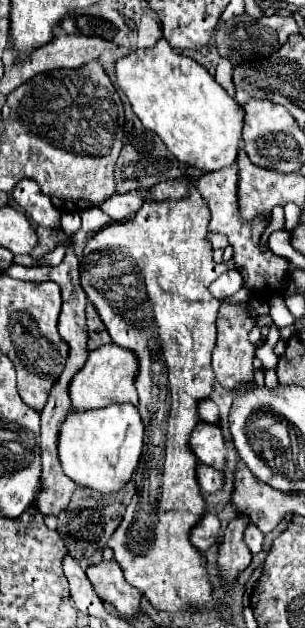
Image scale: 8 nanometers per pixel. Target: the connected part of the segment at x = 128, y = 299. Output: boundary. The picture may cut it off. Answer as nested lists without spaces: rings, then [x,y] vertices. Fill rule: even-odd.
[[[187,184],[187,196],[185,198],[179,198],[179,200],[165,200],[165,202],[159,202],[159,200],[147,200],[143,202],[143,206],[139,208],[139,212],[135,214],[135,218],[127,220],[127,222],[113,222],[109,226],[105,226],[103,230],[99,230],[97,234],[93,234],[87,244],[85,244],[85,250],[83,250],[83,258],[81,258],[81,286],[89,298],[89,302],[97,308],[103,324],[107,326],[109,330],[109,336],[115,344],[127,348],[127,350],[133,350],[139,358],[139,374],[135,378],[135,388],[139,392],[139,414],[141,414],[141,420],[143,420],[143,426],[145,426],[145,446],[143,446],[143,454],[141,454],[141,460],[139,460],[139,466],[137,466],[137,472],[135,472],[135,494],[131,498],[131,504],[127,506],[127,512],[123,516],[123,522],[119,524],[119,528],[115,530],[115,534],[111,536],[111,540],[107,542],[107,546],[115,552],[115,560],[119,562],[123,574],[125,574],[125,580],[129,580],[131,586],[135,586],[137,590],[141,590],[141,594],[145,598],[149,598],[149,602],[159,608],[159,610],[167,610],[167,612],[177,612],[177,610],[185,610],[187,606],[195,606],[195,604],[203,604],[203,606],[215,606],[217,602],[211,598],[211,586],[209,586],[209,580],[207,580],[207,570],[205,570],[205,558],[201,552],[197,552],[195,546],[191,546],[187,534],[189,530],[193,528],[193,524],[199,522],[199,518],[203,516],[203,510],[205,510],[205,500],[203,500],[203,494],[201,494],[201,488],[197,484],[197,478],[195,478],[195,466],[197,466],[197,458],[195,454],[189,450],[189,444],[187,444],[187,438],[189,438],[189,430],[193,430],[193,426],[197,426],[199,422],[199,416],[197,416],[197,400],[199,398],[207,398],[211,392],[213,392],[213,382],[215,382],[215,374],[213,374],[213,368],[211,368],[211,352],[215,348],[215,318],[217,318],[217,310],[219,310],[219,300],[215,300],[211,294],[209,294],[209,284],[221,276],[223,272],[227,272],[231,269],[238,268],[235,265],[233,259],[226,262],[216,263],[211,258],[211,242],[207,240],[207,222],[209,222],[209,208],[207,204],[201,200],[203,196],[197,192],[195,184]],[[137,532],[145,532],[149,534],[149,538],[145,536],[145,546],[137,546],[137,544],[143,544],[143,538],[139,536],[137,540]]]

